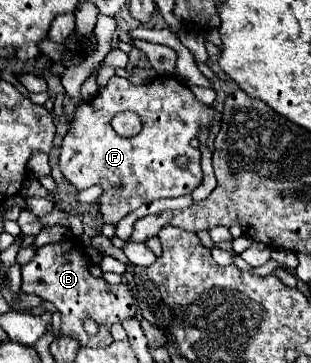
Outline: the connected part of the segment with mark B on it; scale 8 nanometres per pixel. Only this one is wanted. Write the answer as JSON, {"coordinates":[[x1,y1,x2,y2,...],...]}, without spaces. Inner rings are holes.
{"coordinates":[[68,237,64,241,48,243,48,245,40,247,36,251,36,255,30,259,30,263,26,263,22,267,22,291,28,293,28,295,36,295,42,301,52,303,58,309,60,317,62,317,60,331,56,335,74,337,80,343,80,347,106,347,106,345,110,345,114,341,112,333,110,333,110,327,114,323,122,323,122,321,126,321,126,319,130,319,130,317,136,315,136,307,134,307,132,295,130,295,126,283,108,285,104,279,92,277,92,273,90,273,90,261,84,257,84,247,80,243,80,239,76,239,76,237],[86,319,92,319,98,325,98,333,96,335,86,333,86,329,84,329,84,321]]}

